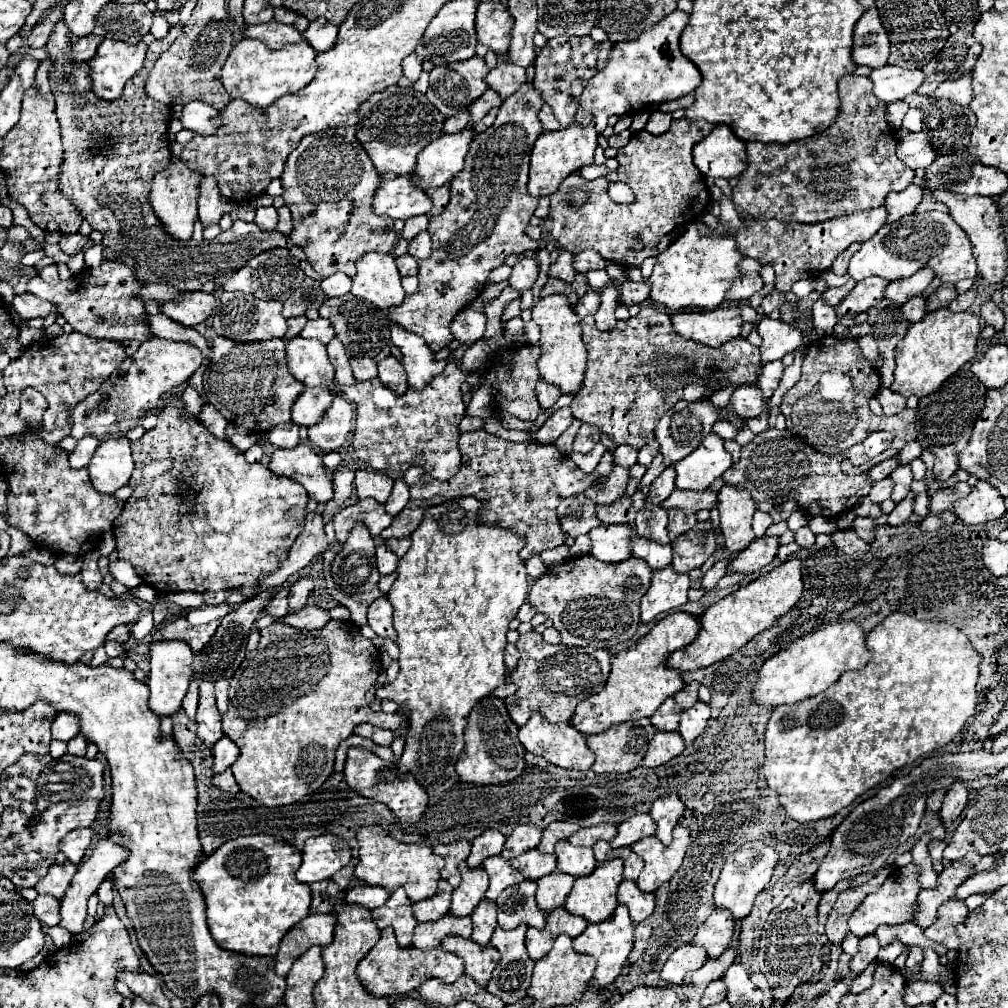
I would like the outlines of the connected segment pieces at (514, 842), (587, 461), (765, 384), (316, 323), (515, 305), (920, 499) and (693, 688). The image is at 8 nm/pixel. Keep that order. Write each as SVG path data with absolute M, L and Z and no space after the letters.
M524 823L524 825L518 825L514 831L512 831L512 835L506 839L506 843L504 843L504 851L500 853L504 859L514 859L514 857L518 857L518 855L522 855L524 851L530 851L530 849L534 849L538 843L540 843L540 835L542 835L542 831L538 829L538 827L534 827L534 825L528 825L528 823Z
M598 443L598 447L594 447L590 453L586 453L586 455L582 455L582 453L574 453L576 457L572 459L582 471L594 471L596 469L596 465L600 463L600 459L602 459L602 455L604 455L604 445L602 443Z
M782 361L766 363L766 367L758 379L758 387L764 391L764 395L772 395L776 391L782 375L784 375L784 363Z
M318 317L318 319L314 319L314 321L308 321L300 335L306 337L306 339L318 339L318 341L322 341L324 345L328 345L330 339L336 337L332 323L330 323L328 319L322 319L322 317Z
M514 299L506 309L504 309L504 313L502 313L502 317L500 317L500 323L502 323L502 329L506 327L506 323L512 319L512 317L516 317L516 315L520 315L520 299Z
M918 493L914 499L914 513L918 519L924 519L928 515L928 493Z
M694 681L694 683L686 685L682 691L678 691L678 693L674 695L676 703L680 705L680 709L690 709L690 707L698 701L698 687L700 687L700 685Z

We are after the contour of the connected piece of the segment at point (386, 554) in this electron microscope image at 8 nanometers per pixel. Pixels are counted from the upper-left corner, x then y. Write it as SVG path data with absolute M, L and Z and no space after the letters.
M380 545L376 549L376 565L378 565L380 575L394 573L396 571L396 565L398 565L398 557L386 545Z

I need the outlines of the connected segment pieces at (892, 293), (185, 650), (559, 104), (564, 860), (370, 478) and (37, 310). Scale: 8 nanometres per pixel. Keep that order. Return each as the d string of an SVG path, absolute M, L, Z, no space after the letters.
M922 267L922 269L916 271L912 277L890 283L890 285L886 287L886 291L884 291L884 297L890 299L896 307L898 307L898 305L904 305L904 303L910 301L912 297L920 295L920 293L928 287L928 283L932 281L932 277L934 277L932 269L930 269L930 267Z
M156 641L150 643L150 673L148 673L148 685L150 685L150 709L156 715L172 715L180 709L180 703L188 691L188 683L192 679L190 663L194 659L194 653L186 641Z
M558 35L550 39L536 57L534 87L540 91L544 103L552 107L562 127L570 127L574 123L574 115L578 111L578 99L586 87L586 81L594 77L594 71L596 71L598 51L600 51L600 43L596 43L590 35L586 37Z
M560 841L556 845L556 859L558 859L558 869L574 875L574 877L586 877L594 871L596 861L594 853L590 847L574 847L568 841Z
M364 469L356 471L354 483L356 483L356 493L360 499L372 497L378 503L386 503L394 485L394 481L388 475L380 471L364 471Z
M28 293L24 295L16 295L14 301L12 301L12 307L14 311L24 319L34 319L34 317L48 317L50 313L58 313L58 309L54 307L54 303L50 301L42 301L38 297L32 297Z

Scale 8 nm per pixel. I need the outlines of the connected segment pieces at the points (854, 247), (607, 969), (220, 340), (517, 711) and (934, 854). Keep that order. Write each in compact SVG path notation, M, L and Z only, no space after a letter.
M852 243L844 253L840 253L838 257L836 257L836 261L834 261L834 265L832 265L832 271L836 273L836 275L846 275L846 269L848 269L848 261L850 261L850 257L856 253L860 249L860 243Z
M618 905L610 919L588 925L586 931L574 939L574 951L592 955L598 961L598 967L596 967L596 973L592 979L594 989L606 989L616 981L616 977L622 973L628 953L632 951L632 945L634 945L634 921L628 917L628 911L624 905Z
M216 337L212 341L210 363L204 371L204 389L216 411L230 423L242 425L252 433L262 433L278 423L290 421L290 407L304 385L288 371L284 339L238 343L226 337Z
M536 631L520 635L516 647L520 651L520 663L510 681L518 687L518 691L516 695L506 697L504 703L518 727L522 727L536 711L542 713L550 723L568 723L576 705L590 695L600 693L610 675L610 655L604 649L566 647L562 643L550 645Z
M932 839L930 841L930 857L932 857L932 863L934 863L934 871L940 873L944 867L942 867L942 851L944 851L946 843L944 841L938 841L938 839Z

